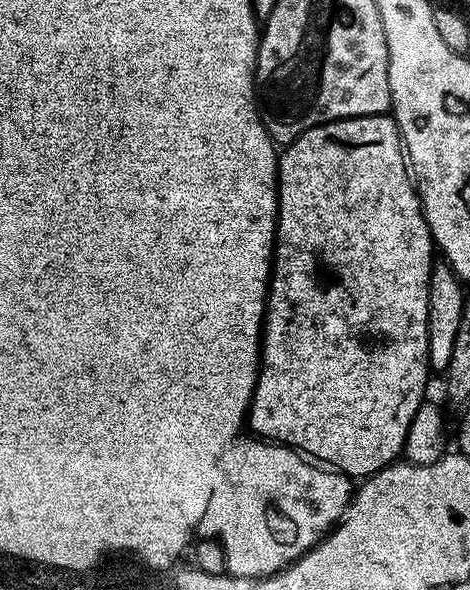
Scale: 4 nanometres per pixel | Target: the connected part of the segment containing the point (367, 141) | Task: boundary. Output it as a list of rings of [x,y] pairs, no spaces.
[[[385,114],[385,115],[383,115],[383,116],[352,116],[352,117],[351,117],[351,118],[350,118],[350,119],[349,119],[349,120],[331,120],[331,121],[330,121],[330,123],[328,123],[328,124],[319,124],[319,125],[318,125],[318,126],[314,126],[314,127],[313,127],[313,128],[311,128],[311,129],[310,129],[310,130],[306,130],[306,131],[305,131],[305,132],[303,132],[303,133],[302,133],[302,134],[301,134],[301,136],[300,136],[300,137],[299,137],[299,138],[297,138],[297,140],[293,140],[293,141],[292,141],[292,143],[291,143],[291,144],[289,144],[289,145],[287,145],[287,147],[285,147],[285,148],[284,148],[284,149],[283,149],[283,151],[281,151],[281,152],[280,152],[280,153],[279,153],[279,156],[278,156],[278,167],[277,167],[277,169],[276,169],[276,179],[277,179],[277,181],[278,181],[278,191],[279,191],[279,194],[280,194],[280,201],[279,201],[279,202],[278,202],[278,210],[277,210],[277,211],[276,211],[276,246],[275,246],[275,248],[273,248],[273,249],[272,249],[272,275],[271,275],[271,277],[270,277],[270,279],[269,279],[269,282],[268,282],[268,300],[267,300],[267,301],[266,301],[266,303],[264,303],[264,327],[263,327],[263,329],[262,329],[262,339],[261,339],[261,341],[260,341],[260,371],[259,371],[259,372],[257,372],[257,374],[256,374],[256,389],[255,389],[255,390],[254,390],[254,394],[253,394],[253,395],[252,395],[252,401],[251,401],[251,402],[250,402],[250,406],[249,406],[249,407],[248,407],[248,418],[247,418],[247,421],[246,421],[246,424],[247,424],[247,426],[250,426],[250,427],[253,427],[253,428],[254,428],[254,433],[256,433],[256,435],[258,435],[258,434],[260,434],[260,433],[262,433],[262,432],[265,432],[265,434],[278,434],[278,438],[279,438],[279,440],[285,440],[285,441],[286,441],[286,442],[287,442],[287,444],[289,444],[289,446],[294,446],[294,447],[295,447],[295,449],[296,449],[296,451],[297,451],[297,452],[299,452],[299,453],[301,453],[301,454],[310,454],[310,456],[311,456],[311,459],[312,459],[312,460],[313,460],[313,461],[316,461],[316,462],[326,462],[326,464],[327,464],[327,467],[329,467],[329,468],[335,468],[335,469],[336,469],[336,471],[337,471],[337,472],[343,472],[343,473],[344,473],[344,475],[345,475],[345,476],[347,476],[347,477],[349,477],[349,478],[357,478],[357,477],[356,477],[356,476],[360,476],[360,477],[359,477],[359,478],[367,478],[367,477],[369,477],[369,476],[375,476],[375,475],[376,475],[376,473],[378,473],[378,472],[380,472],[380,471],[382,471],[382,470],[383,470],[383,468],[386,468],[386,467],[388,467],[388,465],[389,465],[389,464],[391,464],[391,463],[393,463],[393,462],[396,462],[396,461],[399,461],[399,460],[400,460],[400,459],[401,459],[401,456],[402,456],[402,453],[403,453],[403,451],[404,451],[404,443],[405,443],[405,442],[406,442],[406,438],[407,438],[407,437],[408,437],[408,431],[409,431],[409,430],[410,430],[410,426],[411,426],[411,425],[412,425],[412,423],[413,423],[413,422],[414,422],[414,414],[415,414],[415,413],[416,413],[416,411],[417,411],[417,410],[419,410],[419,409],[420,409],[420,406],[421,406],[421,404],[423,404],[423,403],[425,403],[425,400],[426,400],[426,396],[424,396],[424,391],[426,391],[426,390],[427,390],[427,388],[428,388],[428,372],[429,372],[429,373],[430,373],[430,365],[429,365],[429,362],[428,362],[428,283],[429,283],[429,282],[430,282],[430,278],[431,278],[431,277],[432,277],[432,265],[433,265],[433,263],[434,263],[434,257],[432,257],[432,252],[433,252],[433,256],[434,256],[434,245],[433,245],[433,243],[432,243],[432,234],[431,234],[431,231],[430,231],[430,230],[429,230],[429,229],[428,229],[428,223],[427,223],[427,222],[426,222],[426,218],[425,218],[425,217],[424,217],[424,209],[423,209],[423,208],[422,208],[422,207],[421,207],[421,205],[420,205],[420,193],[419,193],[419,191],[418,191],[418,188],[417,188],[417,185],[416,185],[416,184],[415,184],[415,183],[414,183],[414,180],[413,180],[413,177],[412,177],[412,176],[411,176],[411,175],[410,175],[410,168],[409,168],[409,165],[408,165],[408,164],[407,164],[407,163],[406,163],[406,151],[405,151],[405,146],[404,146],[404,144],[403,144],[403,143],[402,143],[402,137],[401,137],[401,133],[400,133],[400,127],[398,127],[398,125],[397,125],[397,124],[396,124],[396,122],[395,122],[395,119],[393,119],[393,117],[392,117],[392,116],[391,116],[391,115],[388,115],[388,114]]]

